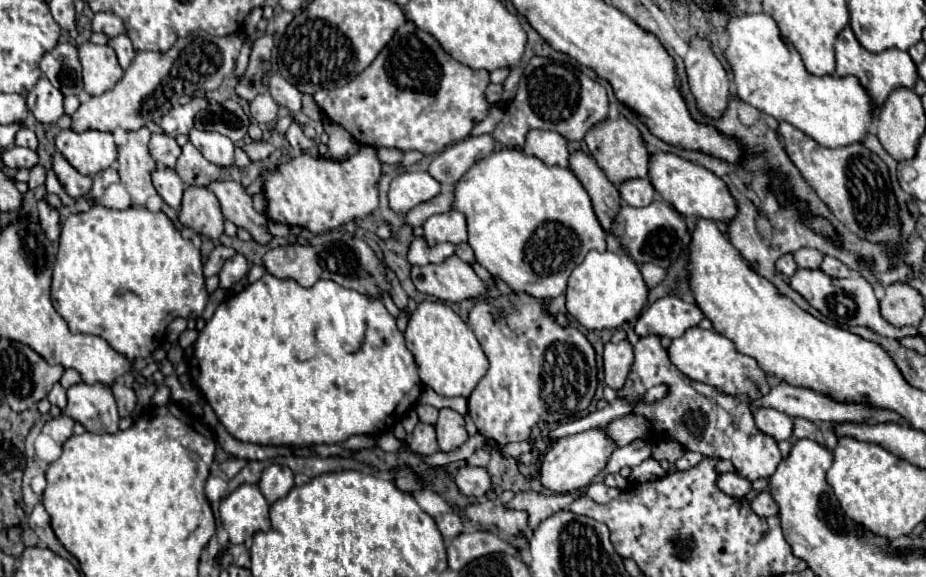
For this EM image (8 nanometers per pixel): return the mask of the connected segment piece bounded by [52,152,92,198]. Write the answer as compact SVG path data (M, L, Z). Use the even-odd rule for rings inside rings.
M54 154L54 172L58 176L58 180L62 182L64 190L72 196L72 198L82 198L82 196L88 196L90 188L92 188L92 178L90 176L82 176L78 174L70 164L68 160L64 160L62 154Z

